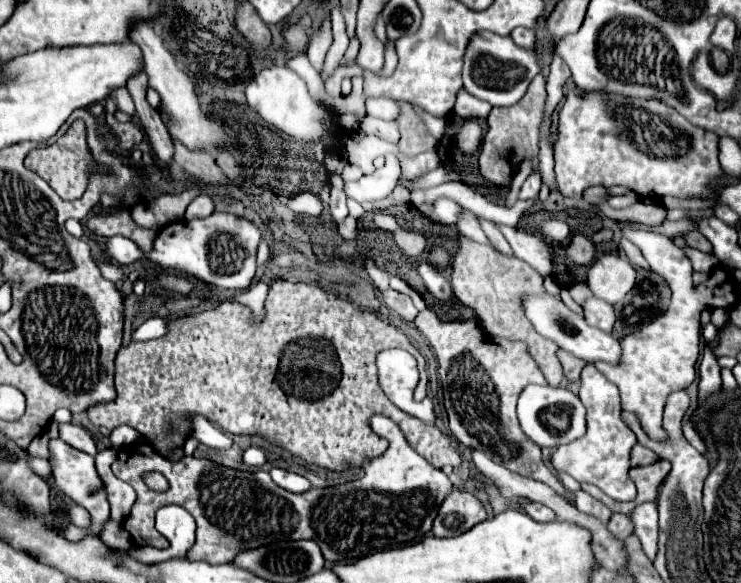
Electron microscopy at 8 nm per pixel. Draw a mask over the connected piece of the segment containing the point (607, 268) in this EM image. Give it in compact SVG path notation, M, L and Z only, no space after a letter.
M601 254L587 272L587 284L591 292L609 302L617 304L635 286L637 270L617 254Z

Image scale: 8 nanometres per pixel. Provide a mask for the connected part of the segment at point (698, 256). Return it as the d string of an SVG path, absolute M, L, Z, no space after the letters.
M691 247L683 248L682 250L690 259L695 271L711 273L720 264L720 261L713 253L703 253Z

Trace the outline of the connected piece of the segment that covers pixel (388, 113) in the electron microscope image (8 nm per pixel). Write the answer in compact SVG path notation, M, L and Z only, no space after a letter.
M371 98L367 100L367 114L383 120L395 120L399 108L391 98Z

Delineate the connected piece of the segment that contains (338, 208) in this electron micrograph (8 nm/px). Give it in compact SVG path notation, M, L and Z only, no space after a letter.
M332 187L329 199L329 211L334 221L341 223L349 213L346 203L347 196L343 190Z

